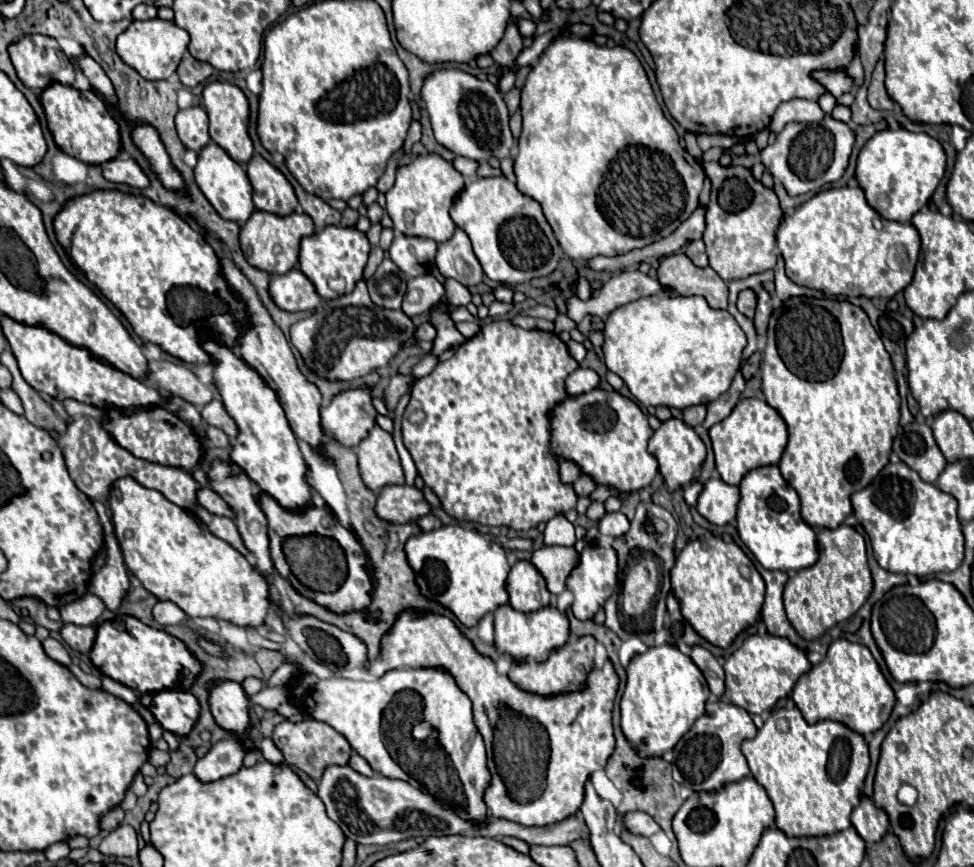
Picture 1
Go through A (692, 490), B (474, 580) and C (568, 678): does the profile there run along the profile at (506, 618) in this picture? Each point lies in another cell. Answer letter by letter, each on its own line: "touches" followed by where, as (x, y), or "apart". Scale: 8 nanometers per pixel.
A: apart
B: touches (500, 606)
C: touches (547, 655)

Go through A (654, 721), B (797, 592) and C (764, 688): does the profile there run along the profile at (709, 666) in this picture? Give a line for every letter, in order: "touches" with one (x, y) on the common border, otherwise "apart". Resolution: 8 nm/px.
A: touches (699, 670)
B: apart
C: touches (724, 679)

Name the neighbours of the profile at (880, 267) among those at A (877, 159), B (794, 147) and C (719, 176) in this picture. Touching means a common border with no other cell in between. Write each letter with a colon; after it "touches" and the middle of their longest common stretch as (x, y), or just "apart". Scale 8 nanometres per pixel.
A: touches (874, 208)
B: touches (825, 186)
C: touches (775, 236)

